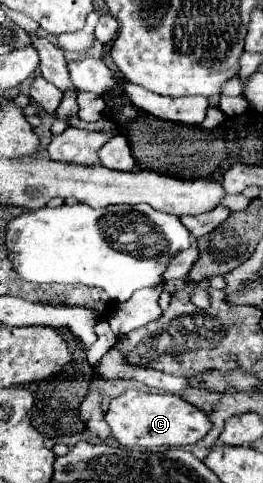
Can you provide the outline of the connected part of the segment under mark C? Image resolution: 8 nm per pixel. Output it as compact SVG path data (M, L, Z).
M128 390L122 396L110 402L110 408L104 416L112 436L122 446L188 446L198 442L210 430L210 420L196 406L172 394L148 394L140 390Z

